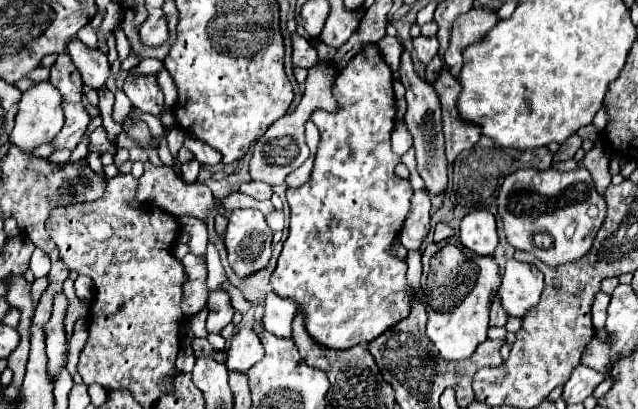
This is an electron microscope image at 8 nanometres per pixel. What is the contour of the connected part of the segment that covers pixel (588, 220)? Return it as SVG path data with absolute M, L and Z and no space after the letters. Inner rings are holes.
M583 166L571 172L523 168L509 174L499 188L497 212L511 246L537 256L551 268L557 268L589 254L593 238L605 222L607 206L605 198L595 190L589 170Z

